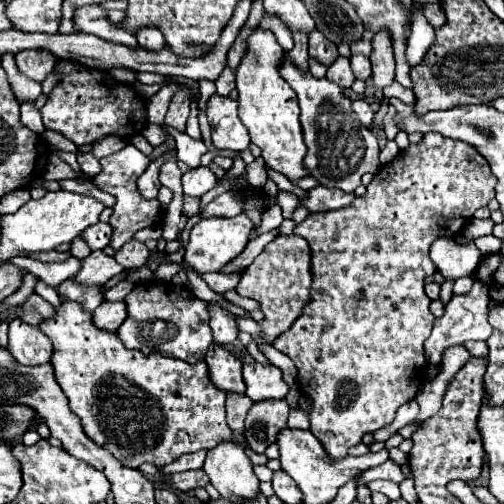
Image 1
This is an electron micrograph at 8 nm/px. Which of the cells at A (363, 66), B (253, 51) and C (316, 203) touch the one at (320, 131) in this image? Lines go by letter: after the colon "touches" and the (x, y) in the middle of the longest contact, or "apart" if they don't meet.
A: apart
B: touches (299, 112)
C: touches (337, 188)

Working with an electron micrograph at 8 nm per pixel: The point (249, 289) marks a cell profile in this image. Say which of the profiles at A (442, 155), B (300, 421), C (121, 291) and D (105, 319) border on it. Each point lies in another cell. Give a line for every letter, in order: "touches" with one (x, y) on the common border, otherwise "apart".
A: touches (309, 287)
B: apart
C: apart
D: apart

